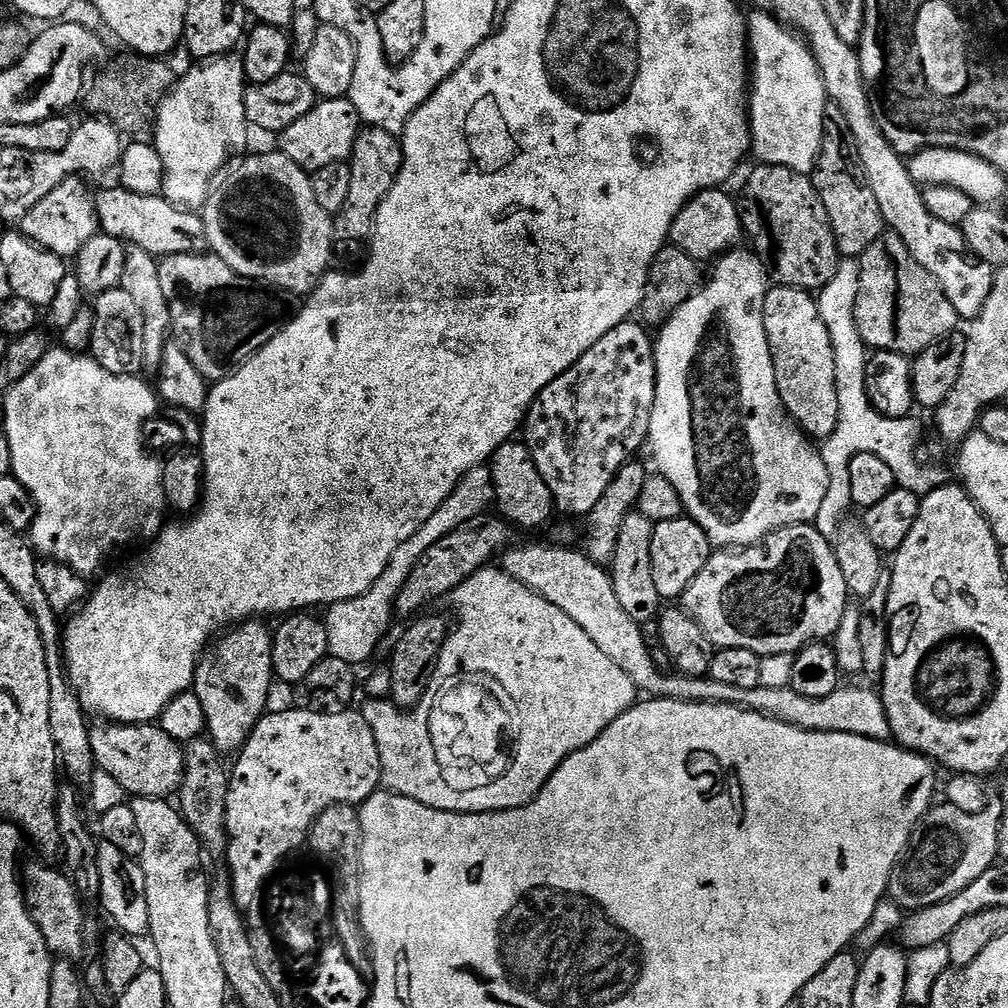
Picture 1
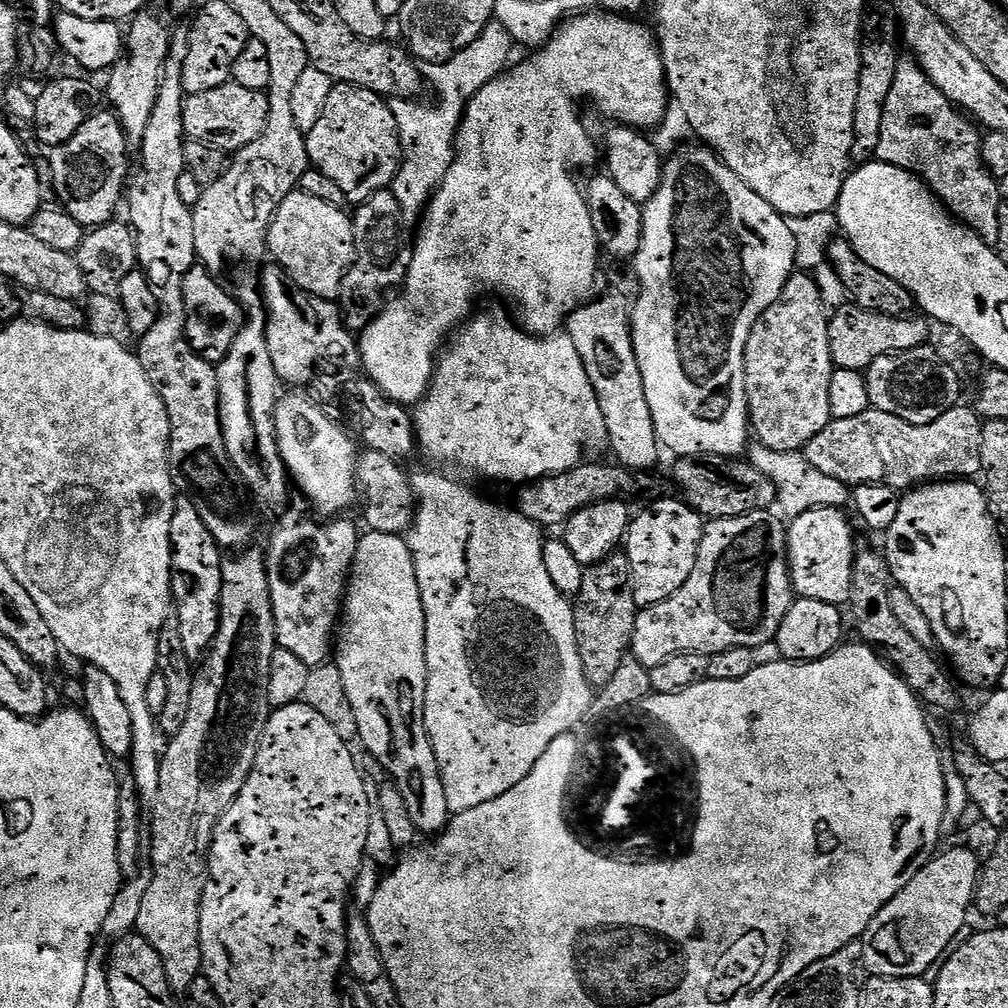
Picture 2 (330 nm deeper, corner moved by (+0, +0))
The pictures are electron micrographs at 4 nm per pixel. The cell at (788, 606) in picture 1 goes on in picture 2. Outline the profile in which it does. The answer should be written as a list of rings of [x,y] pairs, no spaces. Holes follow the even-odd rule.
[[[771,511],[751,512],[745,516],[731,516],[721,520],[708,520],[704,526],[698,558],[690,578],[662,602],[639,609],[634,622],[630,654],[646,669],[651,670],[668,656],[679,652],[697,652],[710,657],[722,650],[738,646],[754,648],[776,639],[778,626],[790,610],[794,599],[792,579],[788,573],[788,534],[786,524]]]

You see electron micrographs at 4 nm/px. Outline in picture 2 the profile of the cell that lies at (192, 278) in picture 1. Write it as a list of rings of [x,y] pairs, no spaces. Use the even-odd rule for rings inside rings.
[[[197,266],[184,275],[184,336],[188,345],[197,352],[203,360],[219,362],[234,346],[234,338],[238,338],[240,329],[246,323],[246,312],[235,295],[217,277],[211,276],[203,266]]]

